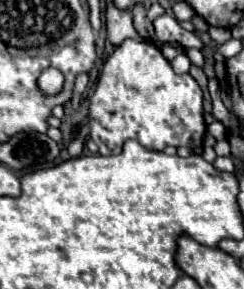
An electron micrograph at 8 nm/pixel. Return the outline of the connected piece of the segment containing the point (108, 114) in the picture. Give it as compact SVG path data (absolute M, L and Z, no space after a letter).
M125 39L115 51L107 57L97 89L91 97L89 105L89 137L95 140L98 152L103 156L117 155L123 149L127 139L139 141L145 149L163 151L165 147L187 147L191 153L201 155L203 139L207 133L207 125L203 119L203 105L201 105L201 89L191 75L177 75L169 61L161 55L161 51L153 43L143 43L135 39Z

